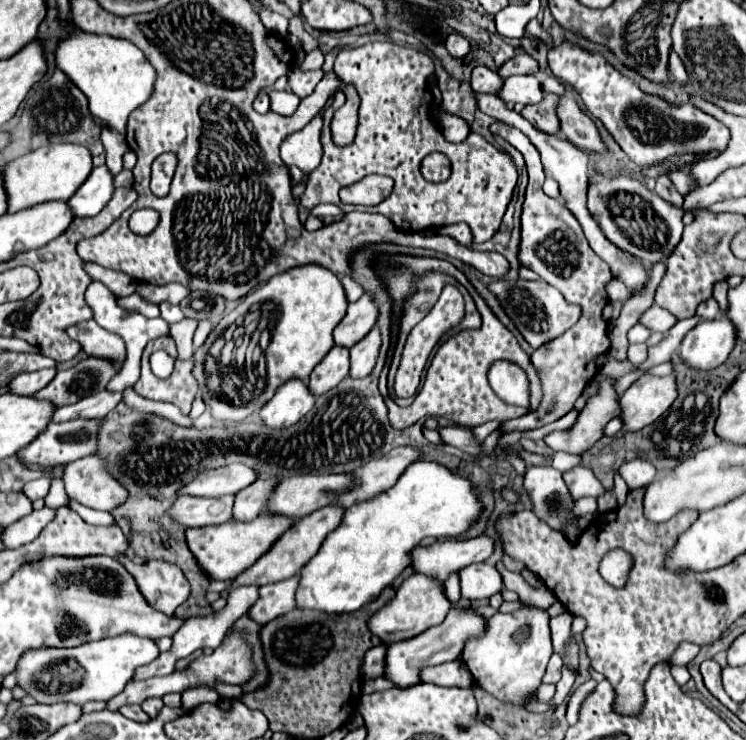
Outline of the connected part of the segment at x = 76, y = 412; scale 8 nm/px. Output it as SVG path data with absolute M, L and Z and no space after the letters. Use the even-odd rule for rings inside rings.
M100 391L96 395L80 399L78 403L54 409L52 421L72 421L76 417L104 417L120 403L120 399L122 399L122 393Z

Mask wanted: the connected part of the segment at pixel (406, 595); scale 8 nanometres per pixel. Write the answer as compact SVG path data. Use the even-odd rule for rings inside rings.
M414 573L408 579L402 581L402 585L396 589L396 595L388 601L388 605L384 605L382 609L378 609L370 619L368 619L368 629L372 629L372 633L382 641L382 643L394 643L394 641L404 641L404 639L412 639L416 635L420 635L422 631L426 631L432 625L438 625L444 621L446 613L450 611L450 603L444 597L442 585L436 583L434 579Z

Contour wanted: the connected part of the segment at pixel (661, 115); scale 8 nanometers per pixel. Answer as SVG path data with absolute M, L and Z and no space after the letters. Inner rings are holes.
M564 41L548 51L548 65L556 79L572 85L582 95L588 111L606 125L622 151L638 167L660 165L660 161L680 153L712 153L712 149L724 151L730 141L728 127L716 121L712 115L706 115L692 103L676 105L664 97L644 93L600 53Z

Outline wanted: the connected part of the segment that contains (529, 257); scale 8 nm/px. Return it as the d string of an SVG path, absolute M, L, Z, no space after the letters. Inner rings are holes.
M492 123L490 131L494 135L502 135L510 145L514 145L526 161L528 169L528 187L526 187L526 199L524 199L524 211L522 211L522 243L520 243L520 263L524 267L530 267L536 271L546 283L556 287L570 303L580 305L582 317L576 325L572 325L564 335L560 335L556 341L550 341L536 349L532 353L532 363L540 373L544 397L536 411L508 419L500 423L500 429L506 431L524 431L524 429L538 429L542 425L548 425L568 411L572 411L576 399L582 395L588 381L598 373L596 365L592 365L592 359L600 353L606 353L610 349L608 339L608 325L602 321L602 307L606 305L606 291L604 285L612 279L612 273L608 265L590 249L590 245L584 239L584 233L580 229L580 223L572 215L572 211L558 199L548 197L542 191L544 183L544 169L540 161L540 153L536 153L536 147L520 133L520 129L512 129L506 123Z

